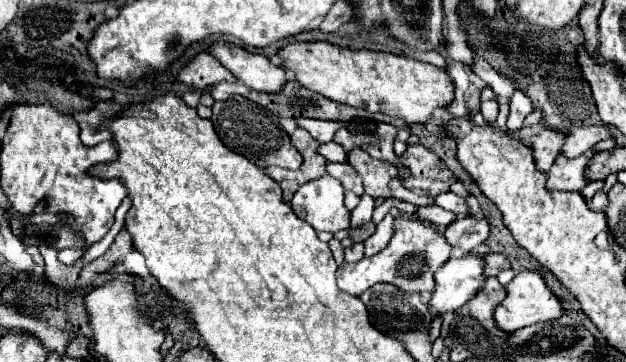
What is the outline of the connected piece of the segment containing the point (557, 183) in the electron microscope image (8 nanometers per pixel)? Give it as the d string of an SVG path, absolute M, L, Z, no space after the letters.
M588 150L586 154L578 156L578 158L566 158L566 156L558 156L558 160L554 162L554 166L548 172L548 188L550 190L574 190L580 192L586 184L586 166L592 160L592 156L596 154L596 150Z

